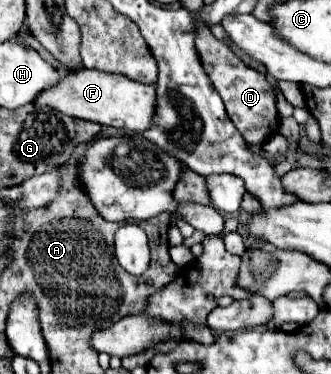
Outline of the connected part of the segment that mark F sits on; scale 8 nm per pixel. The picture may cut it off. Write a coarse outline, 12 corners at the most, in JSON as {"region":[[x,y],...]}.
{"region":[[82,68],[34,98],[66,116],[146,130],[156,86]]}

